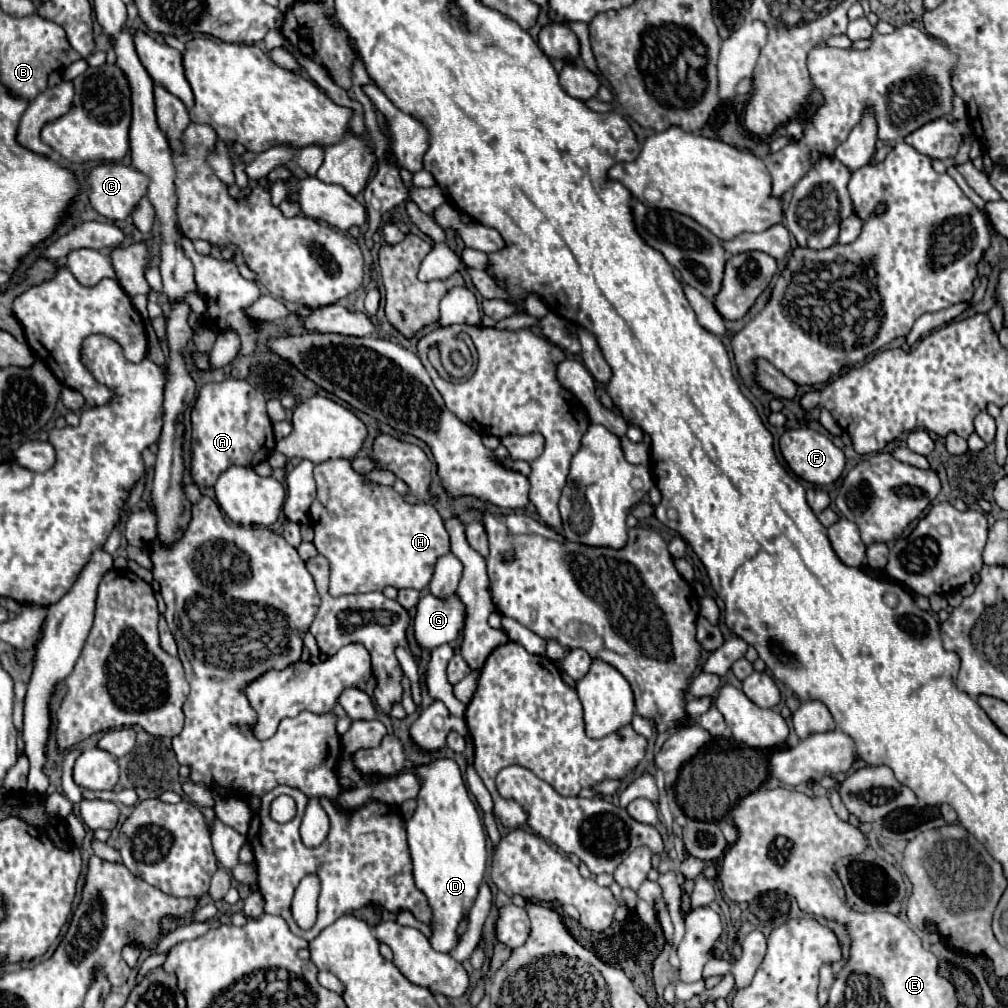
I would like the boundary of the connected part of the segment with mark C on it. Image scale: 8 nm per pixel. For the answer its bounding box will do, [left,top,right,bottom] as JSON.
[88,163,150,221]

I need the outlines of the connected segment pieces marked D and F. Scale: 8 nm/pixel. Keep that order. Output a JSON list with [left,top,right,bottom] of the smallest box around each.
[[406,759,488,953],[780,425,846,487]]

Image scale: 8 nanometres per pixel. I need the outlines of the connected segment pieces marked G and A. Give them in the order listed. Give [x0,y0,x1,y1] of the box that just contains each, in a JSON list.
[[414,593,466,649],[192,379,274,487]]

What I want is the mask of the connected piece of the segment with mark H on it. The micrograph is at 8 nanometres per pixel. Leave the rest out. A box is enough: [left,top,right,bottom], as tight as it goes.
[310,459,450,595]

